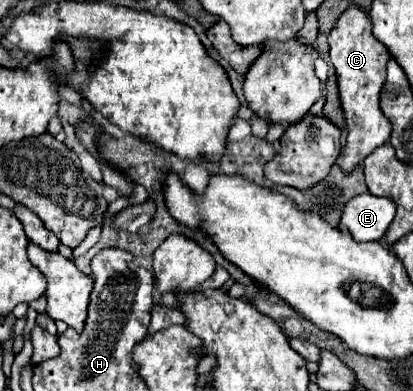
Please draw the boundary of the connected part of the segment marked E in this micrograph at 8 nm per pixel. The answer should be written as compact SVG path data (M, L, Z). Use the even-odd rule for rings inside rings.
M362 193L344 205L340 225L344 225L356 241L380 241L394 215L396 205L392 205L392 201Z

